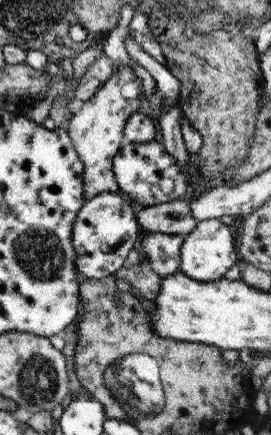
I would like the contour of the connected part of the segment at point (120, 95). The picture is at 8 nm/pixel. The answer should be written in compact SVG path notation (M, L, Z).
M116 64L116 71L110 80L107 80L90 100L80 103L74 116L70 118L68 137L84 165L83 197L86 201L97 194L119 190L116 177L114 177L112 161L118 154L118 150L126 144L124 128L126 128L130 114L143 110L144 98L146 98L146 94L142 90L142 81L138 74L134 74L131 66Z

